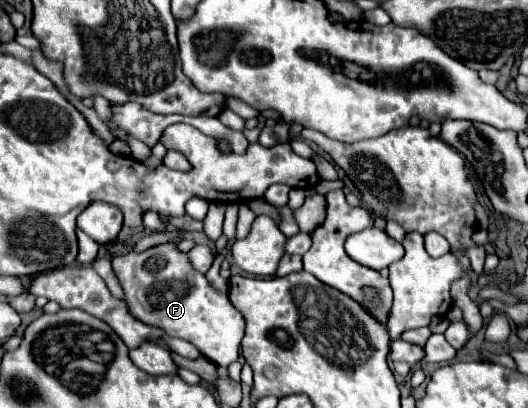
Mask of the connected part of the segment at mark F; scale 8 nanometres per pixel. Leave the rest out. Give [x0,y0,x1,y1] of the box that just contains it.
[113,244,245,368]

